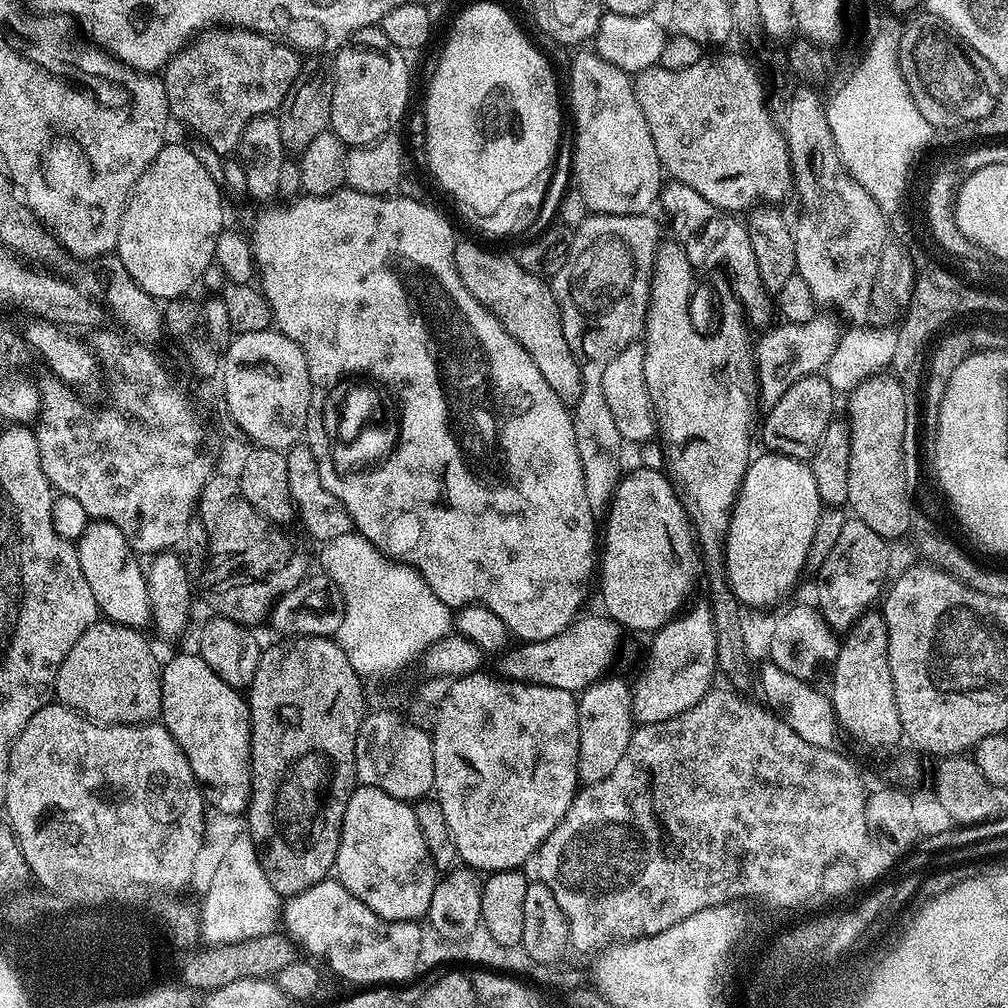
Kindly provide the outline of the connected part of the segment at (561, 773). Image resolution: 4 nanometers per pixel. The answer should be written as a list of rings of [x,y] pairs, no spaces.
[[[487,670],[472,672],[468,676],[457,676],[451,681],[444,701],[439,701],[436,713],[436,729],[430,733],[434,750],[434,799],[442,806],[442,814],[446,814],[446,826],[450,826],[450,834],[454,838],[456,855],[467,867],[479,870],[484,874],[505,872],[508,868],[519,869],[535,857],[540,843],[558,826],[558,822],[566,814],[570,802],[578,791],[578,722],[576,721],[577,697],[566,690],[558,690],[554,686],[530,684],[522,680],[509,680],[499,674],[491,676]]]

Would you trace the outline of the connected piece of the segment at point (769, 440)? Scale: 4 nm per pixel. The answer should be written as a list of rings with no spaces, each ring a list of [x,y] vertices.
[[[824,374],[804,376],[776,404],[767,409],[768,417],[764,420],[764,448],[777,452],[780,456],[789,456],[795,460],[811,461],[819,448],[823,435],[834,421],[832,411],[836,408],[837,393]]]

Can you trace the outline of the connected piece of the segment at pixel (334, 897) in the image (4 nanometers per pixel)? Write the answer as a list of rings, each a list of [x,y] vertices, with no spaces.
[[[336,878],[287,897],[283,901],[282,924],[289,937],[300,942],[306,951],[324,956],[325,962],[352,984],[400,986],[417,975],[421,925],[414,920],[382,919]]]

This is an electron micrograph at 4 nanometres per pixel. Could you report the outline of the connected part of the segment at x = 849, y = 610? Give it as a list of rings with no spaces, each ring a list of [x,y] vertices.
[[[855,518],[845,519],[842,534],[838,534],[838,542],[834,542],[834,550],[826,554],[826,562],[818,565],[820,573],[816,576],[814,604],[833,632],[847,633],[862,613],[871,609],[876,599],[876,603],[881,599],[882,589],[885,587],[884,575],[888,572],[888,548],[889,541],[874,534],[874,530],[866,526],[866,522]]]

